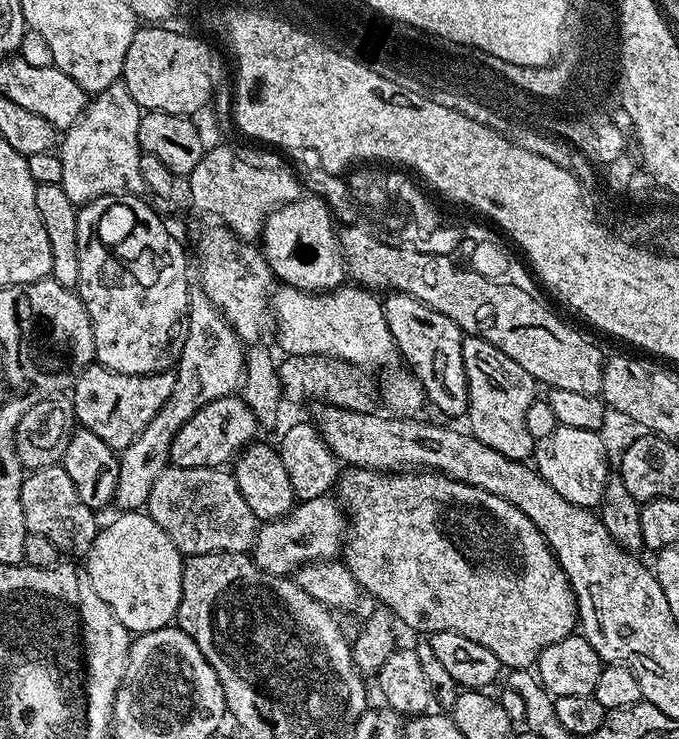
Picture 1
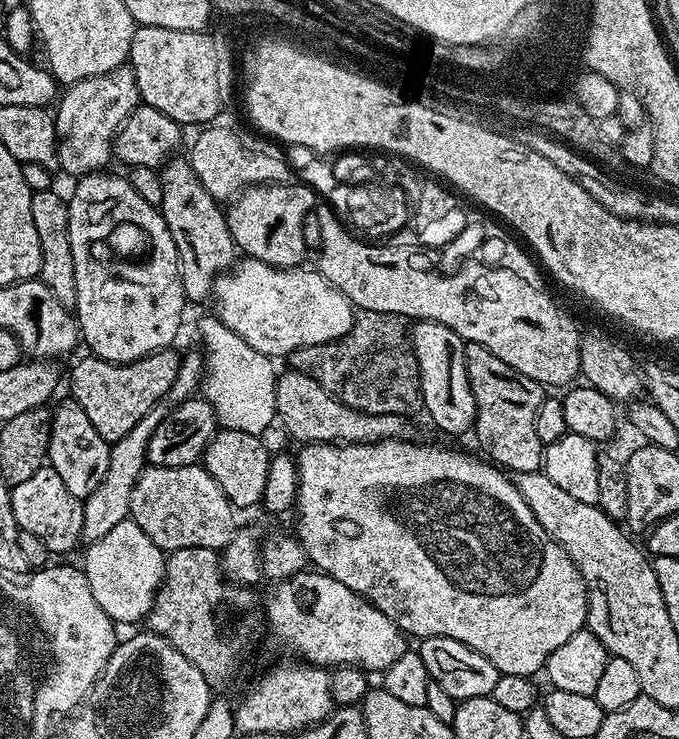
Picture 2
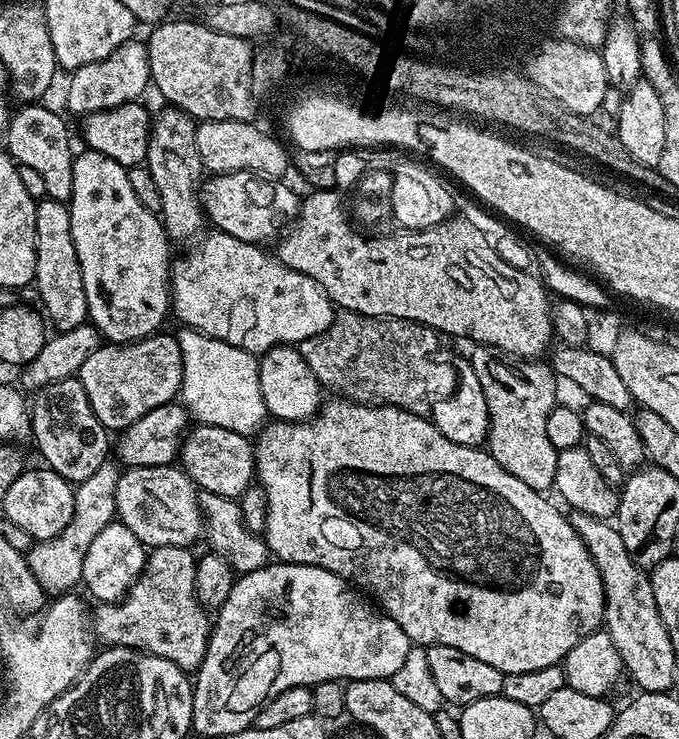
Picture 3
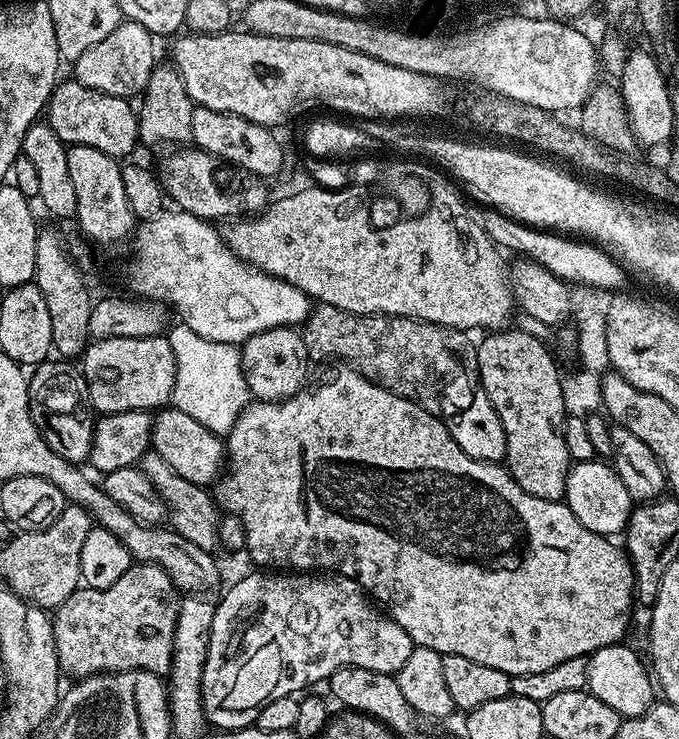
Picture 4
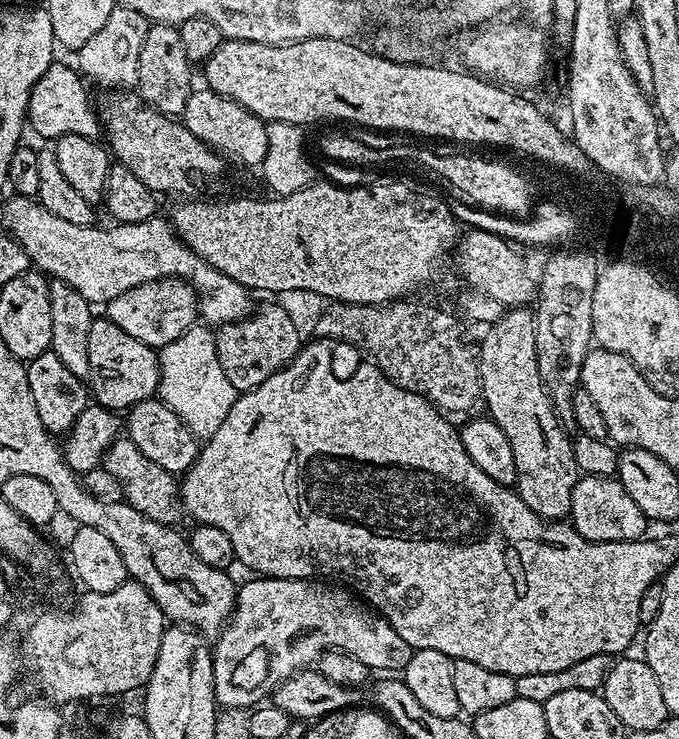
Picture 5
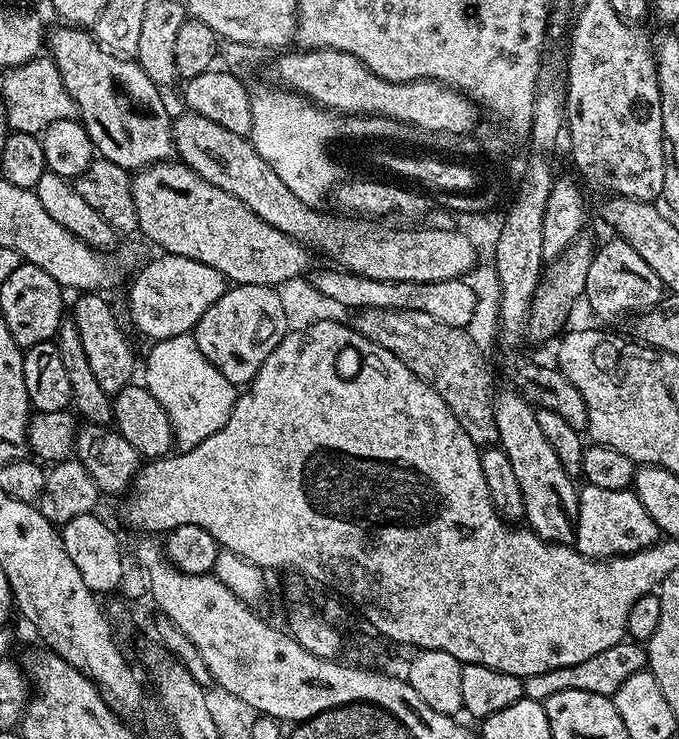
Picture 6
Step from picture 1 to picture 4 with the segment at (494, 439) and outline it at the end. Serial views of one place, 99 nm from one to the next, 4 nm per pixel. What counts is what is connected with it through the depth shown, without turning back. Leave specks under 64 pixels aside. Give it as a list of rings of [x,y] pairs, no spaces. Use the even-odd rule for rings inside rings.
[[[496,330],[476,348],[476,368],[479,387],[490,398],[498,418],[502,418],[502,430],[506,430],[506,454],[504,460],[509,474],[534,498],[546,498],[557,502],[564,500],[566,478],[570,461],[564,437],[566,419],[563,404],[562,372],[556,369],[556,360],[548,353],[549,345],[538,338],[517,330]]]

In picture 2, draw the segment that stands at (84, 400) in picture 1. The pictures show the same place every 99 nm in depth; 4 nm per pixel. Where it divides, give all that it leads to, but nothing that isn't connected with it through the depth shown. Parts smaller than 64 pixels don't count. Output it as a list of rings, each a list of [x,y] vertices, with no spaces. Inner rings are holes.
[[[163,348],[149,356],[138,358],[129,364],[115,364],[106,362],[102,358],[91,354],[84,357],[72,368],[71,399],[86,410],[86,418],[102,438],[109,442],[122,438],[134,426],[138,426],[138,418],[146,414],[174,386],[174,378],[178,378],[181,353],[176,353],[172,348]]]

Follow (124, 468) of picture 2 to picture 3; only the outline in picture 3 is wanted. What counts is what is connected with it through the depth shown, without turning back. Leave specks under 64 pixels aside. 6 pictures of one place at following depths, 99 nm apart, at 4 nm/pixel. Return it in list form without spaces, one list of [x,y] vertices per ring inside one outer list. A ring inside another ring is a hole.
[[[105,462],[90,474],[82,483],[75,485],[74,491],[74,518],[70,518],[70,526],[62,530],[49,540],[33,543],[32,549],[27,552],[28,565],[38,578],[38,582],[48,594],[68,594],[73,591],[75,584],[82,581],[82,562],[86,562],[86,550],[94,543],[94,538],[102,530],[106,530],[108,524],[117,519],[116,515],[116,487],[122,468],[119,463]]]

